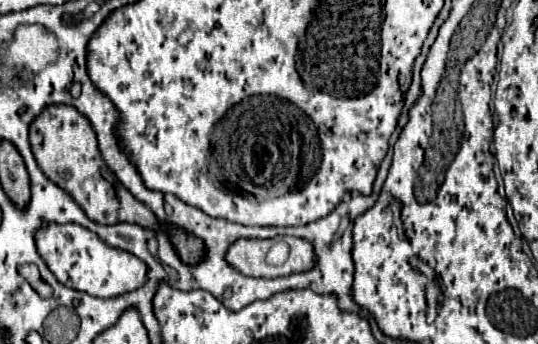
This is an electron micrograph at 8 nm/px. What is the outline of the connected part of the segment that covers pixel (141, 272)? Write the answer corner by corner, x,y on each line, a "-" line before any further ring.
52,223
42,227
36,235
36,245
40,257
62,285
76,291
86,291
92,297
118,297
142,287
148,279
148,267
144,261
128,251
106,245
96,233
74,223

